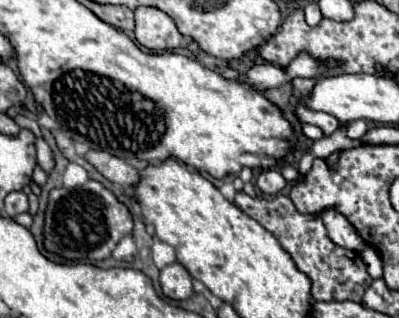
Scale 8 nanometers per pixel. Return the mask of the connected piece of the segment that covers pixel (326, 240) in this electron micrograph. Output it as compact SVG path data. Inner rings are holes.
M235 192L233 200L247 216L257 220L265 230L269 230L279 244L289 252L295 266L311 280L313 300L353 300L361 302L365 288L373 280L357 252L341 248L331 242L327 230L317 214L299 214L289 202L289 196L277 194L271 198L251 198L245 192Z

